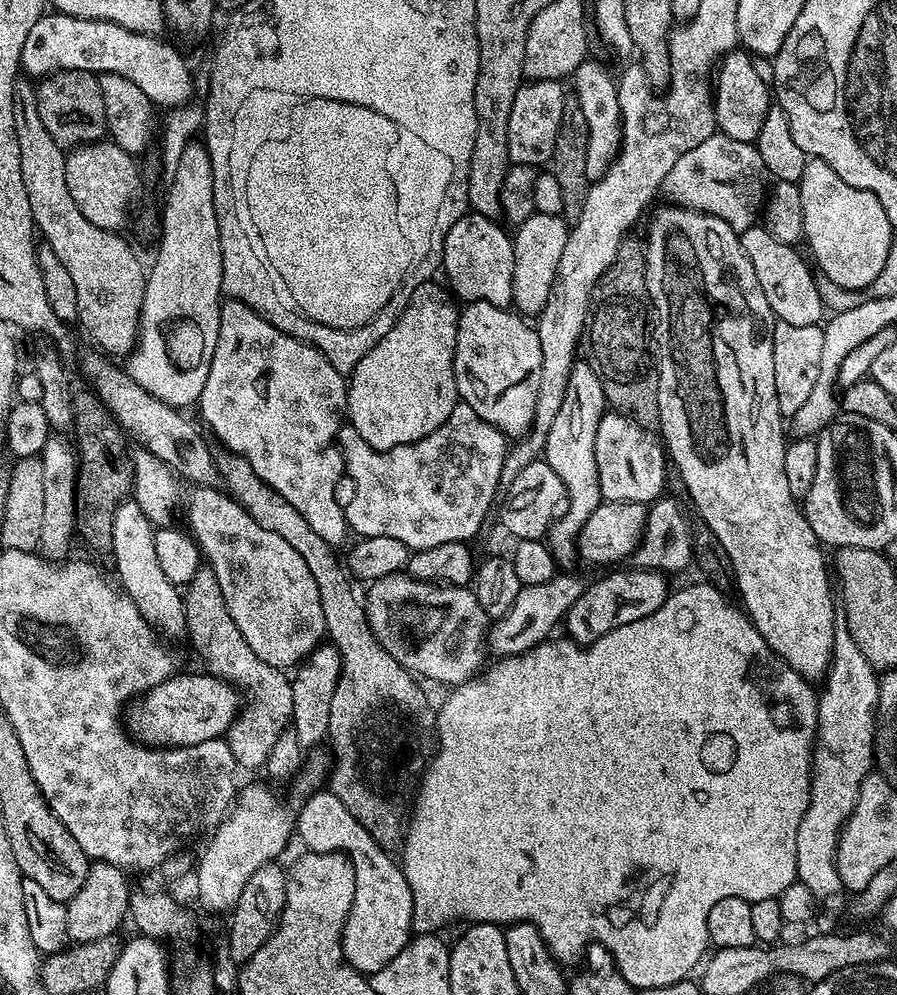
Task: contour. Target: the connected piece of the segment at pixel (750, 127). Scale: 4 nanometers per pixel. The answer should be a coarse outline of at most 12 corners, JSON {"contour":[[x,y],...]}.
{"contour":[[747,51],[719,61],[716,127],[751,144],[774,96]]}

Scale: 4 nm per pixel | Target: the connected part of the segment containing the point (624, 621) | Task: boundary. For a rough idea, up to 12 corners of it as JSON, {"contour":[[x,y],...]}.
{"contour":[[616,572],[570,606],[567,635],[583,646],[670,595],[659,572]]}

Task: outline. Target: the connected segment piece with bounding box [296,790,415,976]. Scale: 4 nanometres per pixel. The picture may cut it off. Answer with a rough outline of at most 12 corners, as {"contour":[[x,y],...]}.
{"contour":[[331,790],[297,811],[307,851],[347,854],[344,957],[371,976],[408,944],[403,867]]}

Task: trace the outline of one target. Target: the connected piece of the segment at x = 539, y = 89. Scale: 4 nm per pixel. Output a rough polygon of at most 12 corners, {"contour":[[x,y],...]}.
{"contour":[[559,80],[521,83],[508,159],[551,161],[564,113]]}

